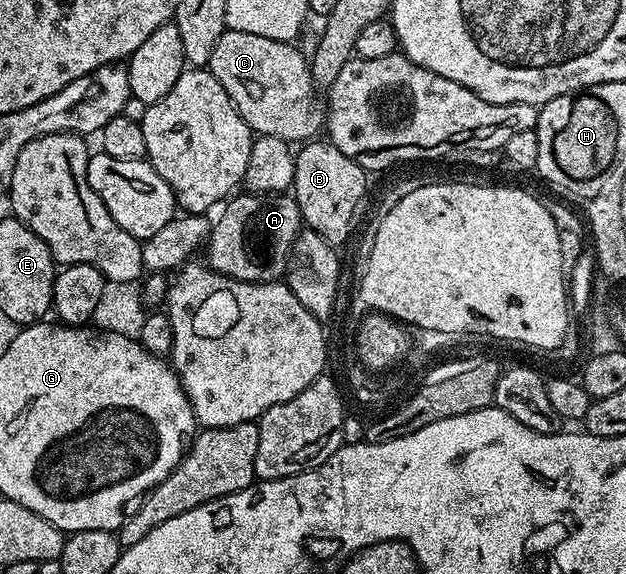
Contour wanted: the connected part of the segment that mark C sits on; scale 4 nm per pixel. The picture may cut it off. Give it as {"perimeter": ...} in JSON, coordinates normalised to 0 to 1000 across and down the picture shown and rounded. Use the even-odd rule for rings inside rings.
{"perimeter":[[[363,52],[350,73],[343,73],[343,87],[337,87],[331,124],[363,157],[388,213],[395,213],[411,237],[494,247],[511,232],[506,230],[511,223],[514,228],[521,221],[522,195],[506,176],[510,160],[500,150],[489,92],[468,82],[474,80],[454,70]]]}

